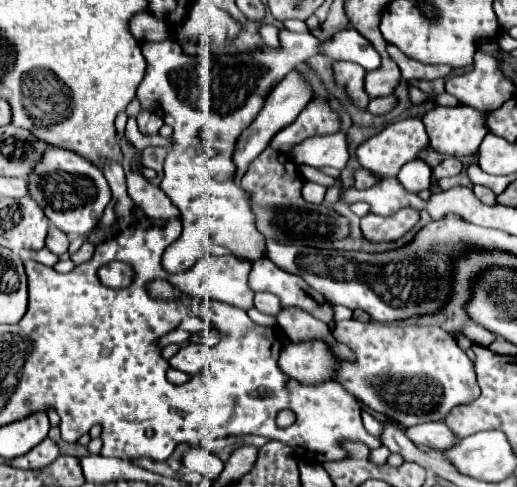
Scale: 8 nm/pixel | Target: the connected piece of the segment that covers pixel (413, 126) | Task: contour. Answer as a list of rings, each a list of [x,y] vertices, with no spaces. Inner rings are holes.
[[[408,118],[408,120],[402,120],[402,122],[396,122],[392,126],[388,126],[386,130],[382,130],[380,134],[372,136],[370,140],[366,140],[358,150],[356,150],[356,156],[360,160],[360,164],[376,174],[382,174],[382,176],[396,176],[400,172],[400,168],[418,158],[418,154],[428,146],[428,136],[426,136],[426,130],[424,130],[424,124],[418,120],[418,118]]]

